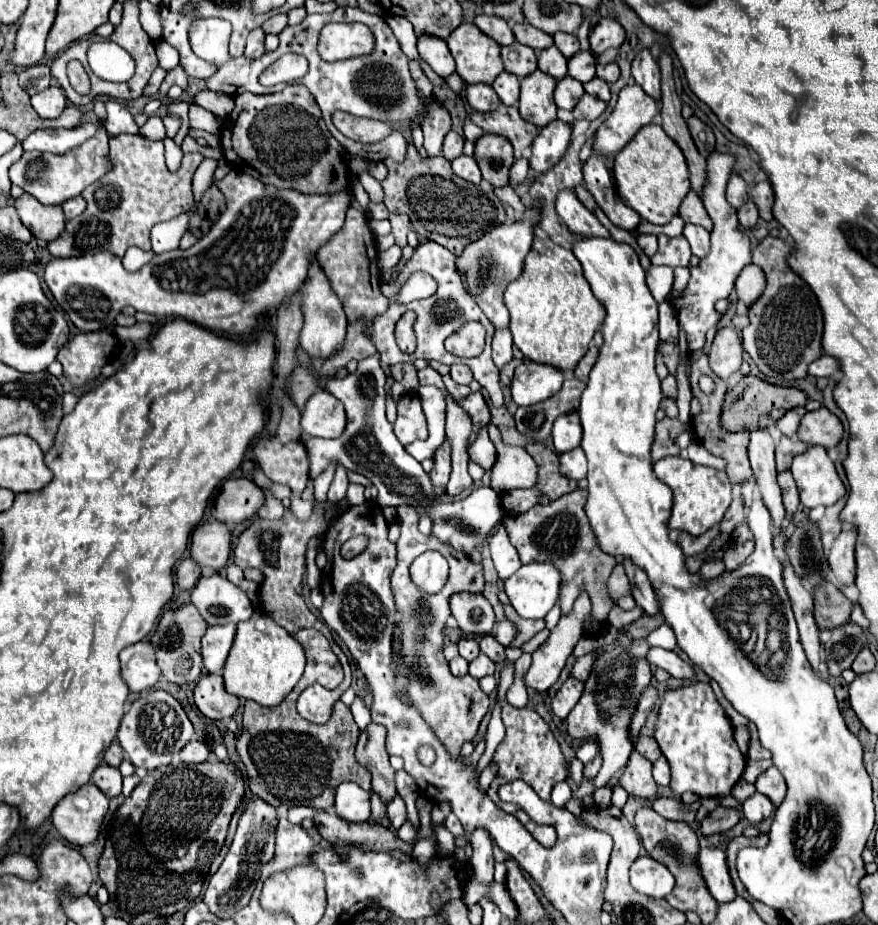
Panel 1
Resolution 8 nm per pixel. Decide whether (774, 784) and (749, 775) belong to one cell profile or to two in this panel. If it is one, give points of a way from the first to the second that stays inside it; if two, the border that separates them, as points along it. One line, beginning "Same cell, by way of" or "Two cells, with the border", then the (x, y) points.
Two cells, with the border (755, 784), (757, 777), (759, 777), (761, 773), (764, 773), (770, 766), (772, 766)

